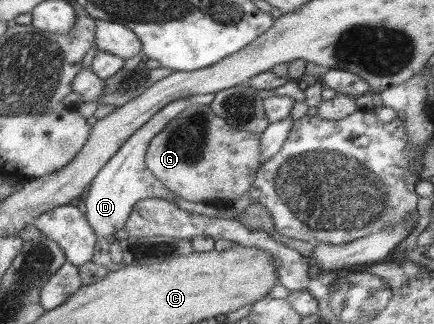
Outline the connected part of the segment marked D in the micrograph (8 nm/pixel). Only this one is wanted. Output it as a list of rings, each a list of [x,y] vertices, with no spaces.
[[[211,93],[192,96],[188,95],[183,99],[180,98],[175,102],[170,103],[160,112],[155,113],[155,115],[153,115],[141,128],[135,130],[135,133],[132,133],[127,137],[120,149],[109,158],[109,161],[107,161],[107,163],[99,169],[99,172],[95,177],[93,177],[91,184],[86,189],[87,196],[83,199],[83,203],[85,203],[85,219],[87,220],[89,227],[91,227],[92,232],[96,235],[96,242],[91,260],[98,266],[111,267],[111,272],[115,271],[115,269],[113,269],[113,263],[109,260],[109,244],[115,239],[115,231],[117,231],[117,229],[122,229],[125,225],[128,215],[131,213],[133,204],[136,201],[139,201],[139,199],[149,197],[157,197],[165,200],[171,199],[171,203],[187,213],[198,213],[205,217],[228,216],[226,211],[222,208],[217,208],[212,206],[212,204],[206,204],[205,202],[193,203],[184,200],[177,194],[173,194],[151,175],[144,162],[146,147],[148,146],[150,139],[165,128],[165,125],[168,125],[171,119],[174,119],[177,114],[187,107],[187,105],[209,105],[214,98],[214,94]]]

